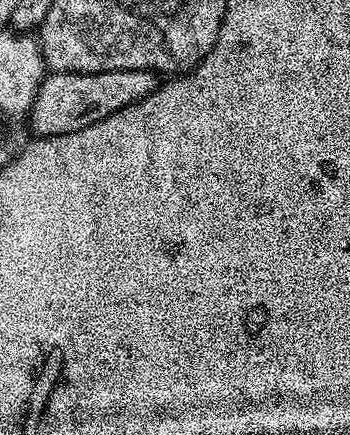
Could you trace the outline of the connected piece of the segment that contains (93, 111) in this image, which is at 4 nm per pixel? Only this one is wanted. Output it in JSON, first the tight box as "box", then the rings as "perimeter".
{"box":[29,70,159,137],"perimeter":[[[107,70],[106,72],[54,72],[42,80],[29,115],[32,131],[38,137],[71,134],[91,126],[115,110],[123,110],[152,95],[159,87],[159,76],[147,70]]]}

